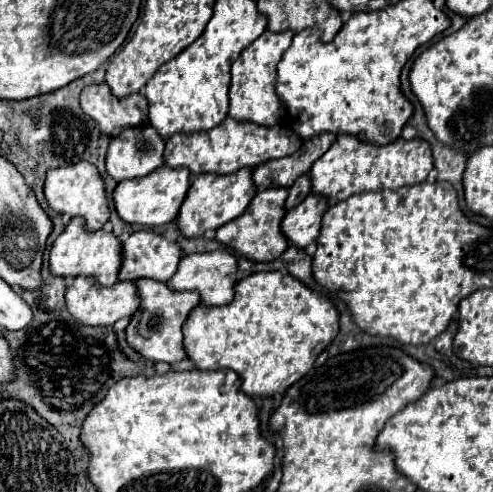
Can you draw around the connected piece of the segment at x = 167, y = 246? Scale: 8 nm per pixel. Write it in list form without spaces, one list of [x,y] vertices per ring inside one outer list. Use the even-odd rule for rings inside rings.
[[[137,231],[123,243],[119,279],[135,281],[145,277],[167,283],[175,273],[179,259],[181,249],[177,243],[151,231]]]

